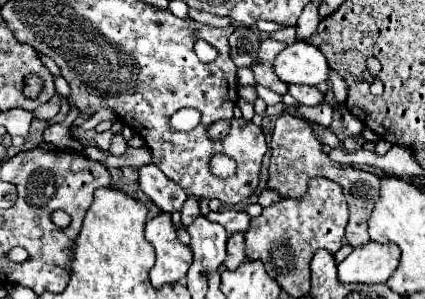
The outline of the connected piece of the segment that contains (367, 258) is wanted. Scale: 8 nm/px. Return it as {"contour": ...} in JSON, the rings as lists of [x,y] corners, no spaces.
{"contour":[[[365,243],[351,251],[339,265],[341,283],[385,283],[399,265],[401,251],[395,243]]]}

